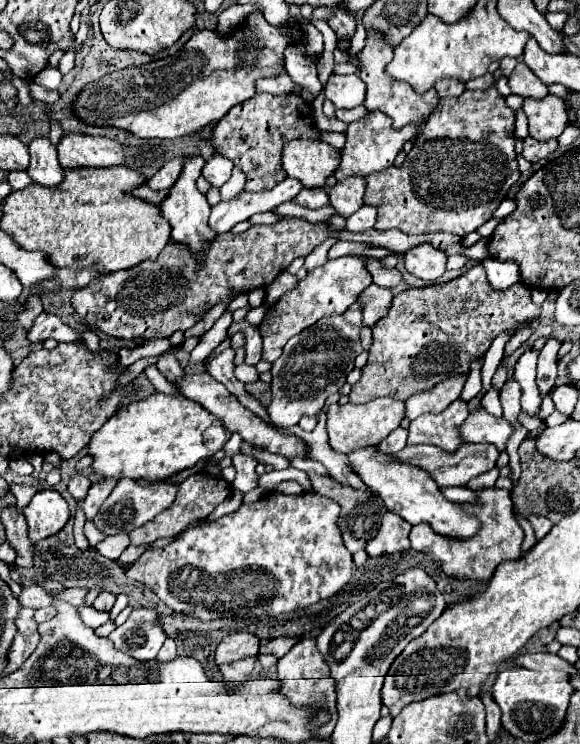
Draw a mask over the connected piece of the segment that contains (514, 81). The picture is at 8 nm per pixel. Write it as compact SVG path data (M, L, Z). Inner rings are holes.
M517 62L515 70L511 72L509 88L513 94L519 94L523 98L535 98L535 100L545 98L549 94L547 86L541 80L537 80L537 76L523 62Z

